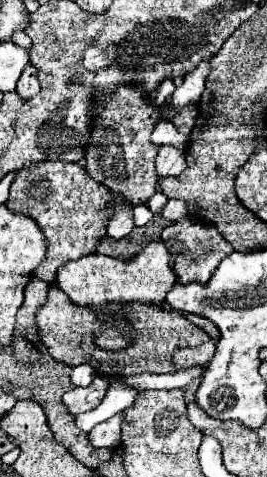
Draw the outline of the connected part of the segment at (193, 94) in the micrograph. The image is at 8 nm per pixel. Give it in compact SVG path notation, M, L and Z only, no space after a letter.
M204 60L194 70L194 74L188 74L184 78L184 82L174 90L174 94L172 94L170 102L168 102L168 108L174 110L174 112L178 112L178 110L182 110L182 108L198 102L200 94L204 90L204 80L206 80L208 72L210 72L210 64L208 64L208 60Z

